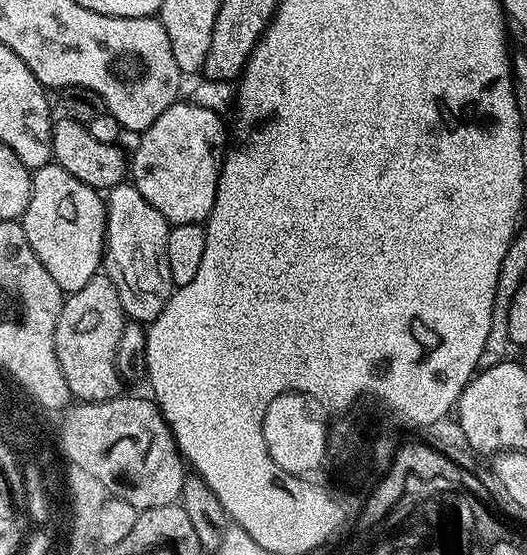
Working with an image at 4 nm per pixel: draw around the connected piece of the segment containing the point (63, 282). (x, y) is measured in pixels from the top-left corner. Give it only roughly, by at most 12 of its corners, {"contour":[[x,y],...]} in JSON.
{"contour":[[53,161],[21,222],[63,292],[100,274],[105,199]]}

